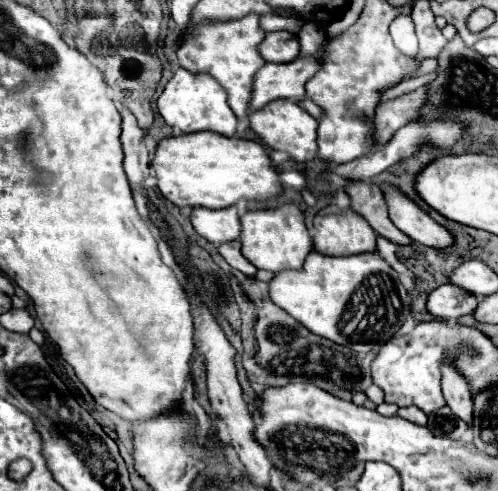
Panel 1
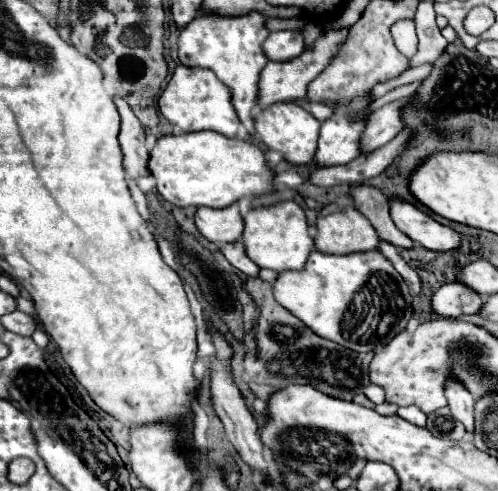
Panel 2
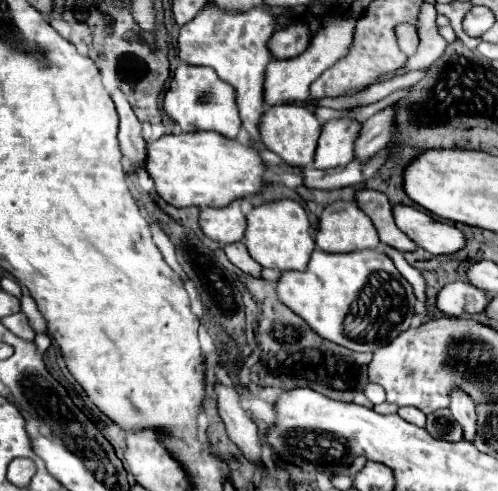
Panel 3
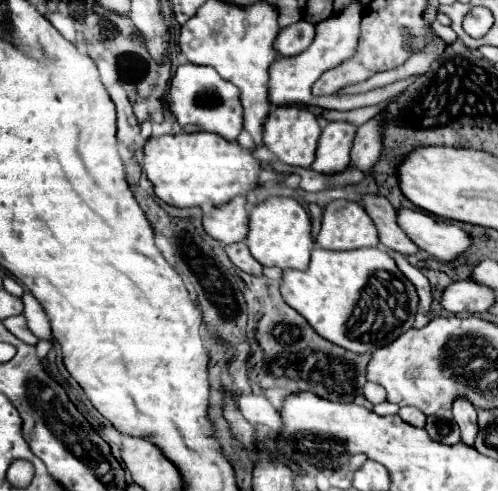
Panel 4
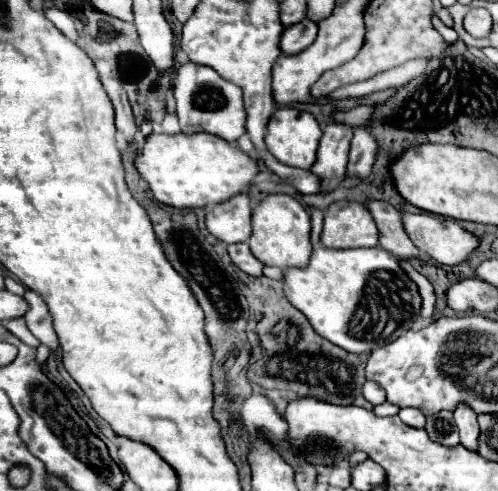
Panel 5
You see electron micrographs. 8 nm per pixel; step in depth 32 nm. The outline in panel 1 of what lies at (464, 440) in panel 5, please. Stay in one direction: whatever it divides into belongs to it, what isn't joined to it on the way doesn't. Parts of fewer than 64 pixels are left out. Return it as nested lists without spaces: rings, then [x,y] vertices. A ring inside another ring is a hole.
[[[446,364],[442,368],[442,390],[444,390],[444,398],[450,406],[450,410],[454,412],[454,416],[458,416],[468,426],[472,426],[474,396],[468,390],[464,376],[460,376],[460,372],[452,364]]]

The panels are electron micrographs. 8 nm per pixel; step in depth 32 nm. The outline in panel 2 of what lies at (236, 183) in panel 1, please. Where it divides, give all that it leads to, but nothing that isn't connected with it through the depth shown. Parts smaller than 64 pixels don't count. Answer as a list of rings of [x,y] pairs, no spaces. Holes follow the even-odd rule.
[[[192,132],[178,136],[162,136],[150,150],[148,170],[156,178],[160,196],[180,208],[208,206],[226,208],[246,196],[262,196],[272,192],[272,172],[258,146],[216,132]]]

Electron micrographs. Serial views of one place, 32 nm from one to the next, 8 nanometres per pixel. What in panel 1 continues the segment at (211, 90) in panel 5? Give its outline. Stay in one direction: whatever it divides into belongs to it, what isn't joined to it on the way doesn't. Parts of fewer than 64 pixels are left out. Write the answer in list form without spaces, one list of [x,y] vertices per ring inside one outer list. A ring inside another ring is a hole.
[[[178,68],[158,98],[158,110],[168,126],[178,128],[184,134],[200,132],[200,130],[210,130],[222,136],[236,134],[238,120],[228,104],[228,96],[224,88],[220,88],[220,82],[216,82],[214,76],[208,76],[204,72],[192,74],[186,72],[186,68]]]

